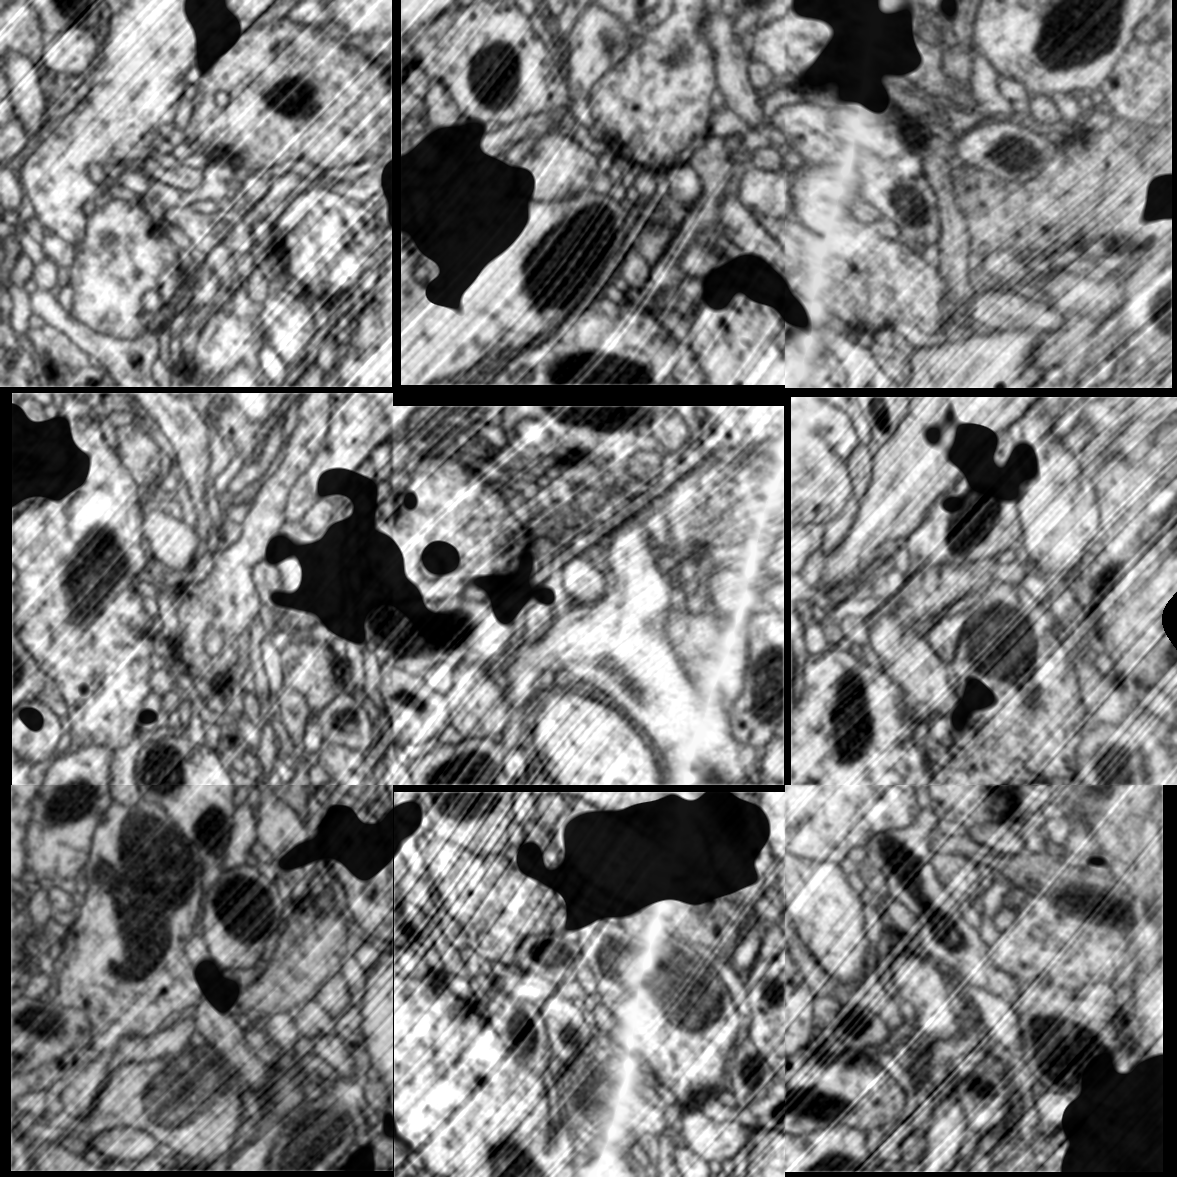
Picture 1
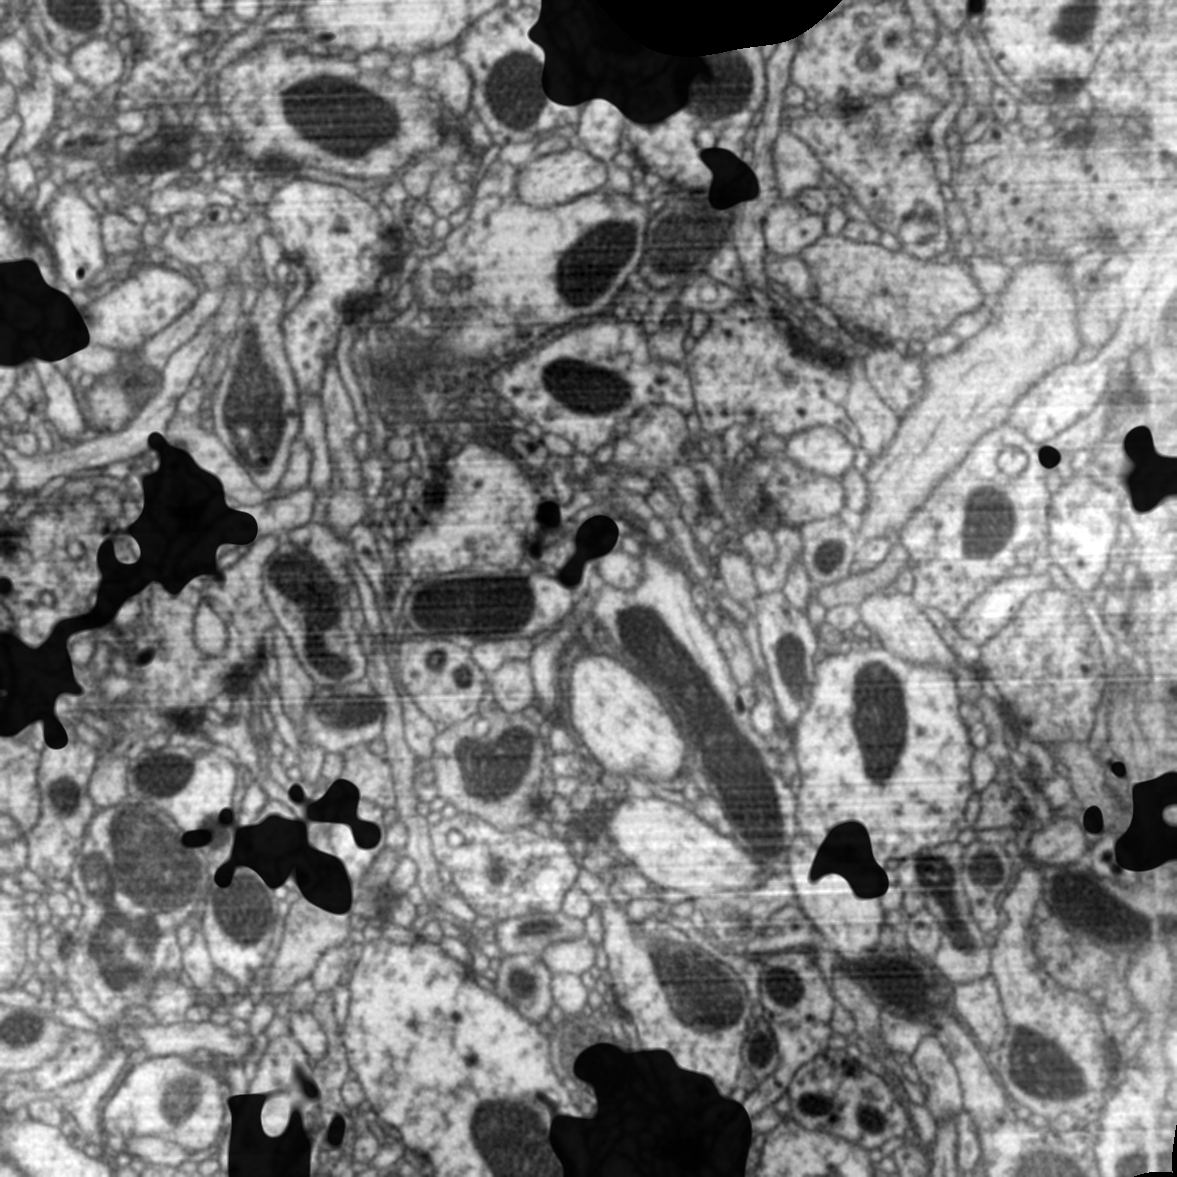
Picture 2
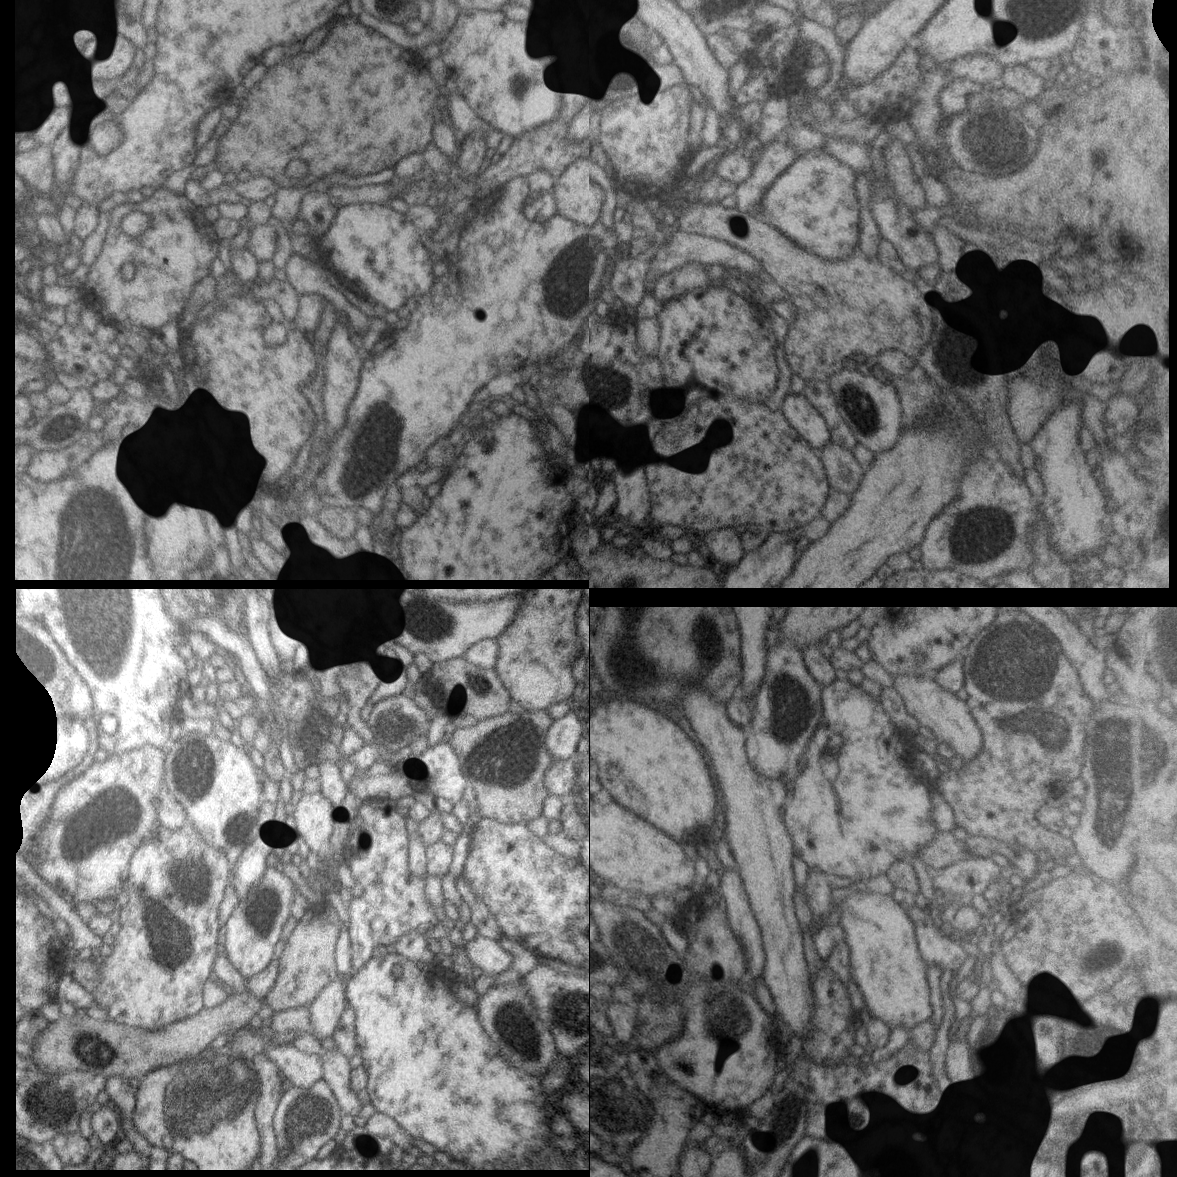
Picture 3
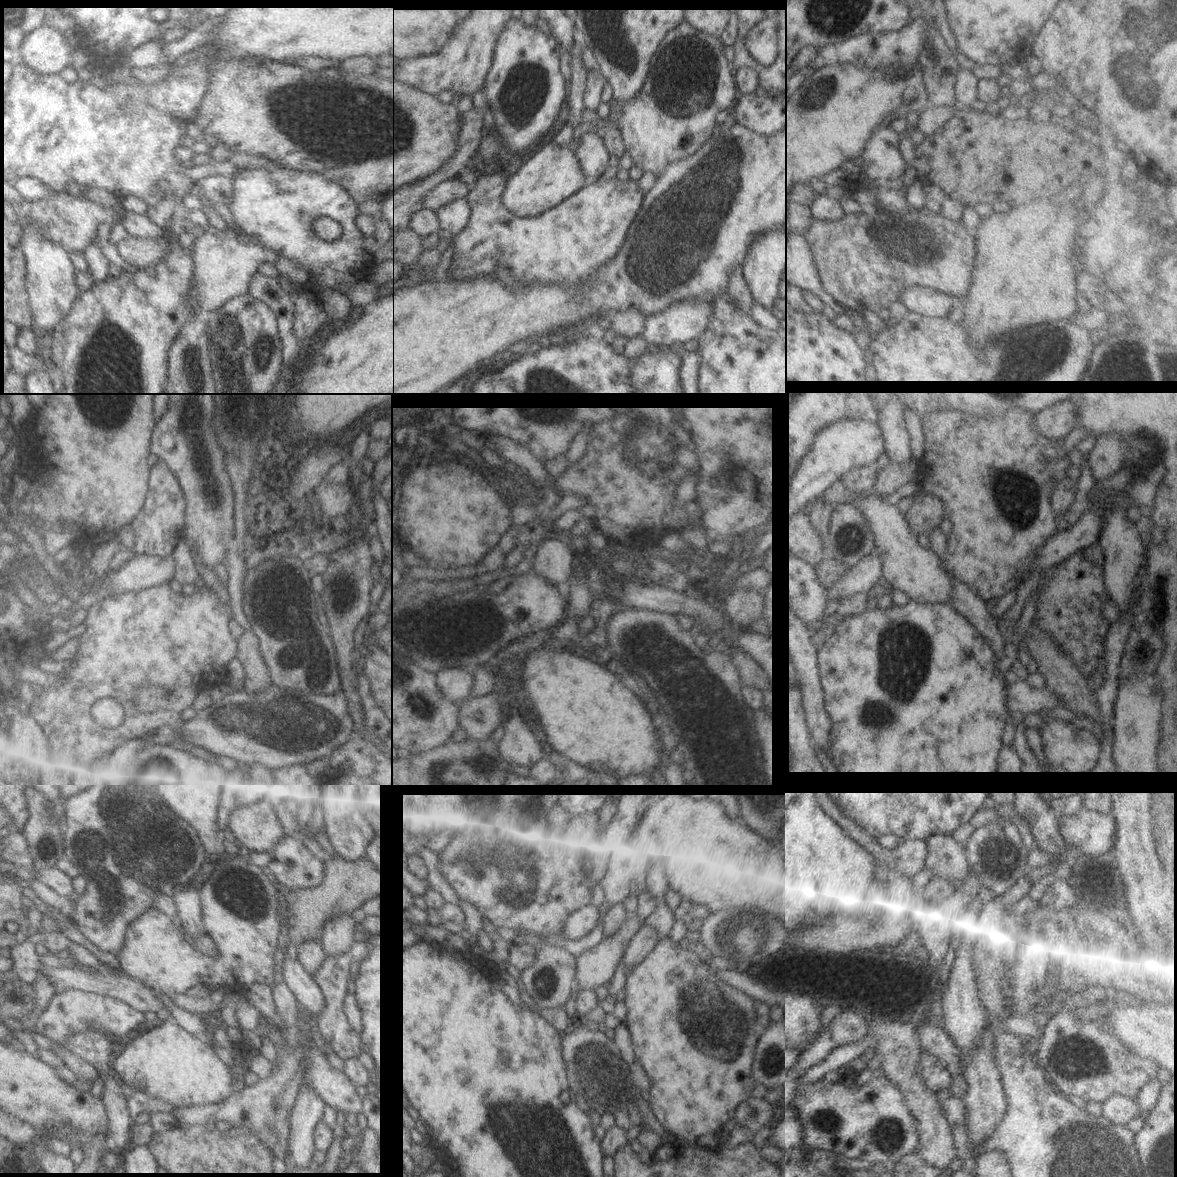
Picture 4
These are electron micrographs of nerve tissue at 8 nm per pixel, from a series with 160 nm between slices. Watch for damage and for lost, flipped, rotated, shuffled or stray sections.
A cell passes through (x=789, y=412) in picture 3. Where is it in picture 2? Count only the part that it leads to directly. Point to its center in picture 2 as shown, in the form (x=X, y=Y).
(x=820, y=449)

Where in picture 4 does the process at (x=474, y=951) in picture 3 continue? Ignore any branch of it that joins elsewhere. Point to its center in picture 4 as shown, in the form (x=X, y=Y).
(x=595, y=968)

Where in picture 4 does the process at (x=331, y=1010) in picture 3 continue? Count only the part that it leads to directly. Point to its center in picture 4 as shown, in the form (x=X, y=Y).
(x=339, y=934)

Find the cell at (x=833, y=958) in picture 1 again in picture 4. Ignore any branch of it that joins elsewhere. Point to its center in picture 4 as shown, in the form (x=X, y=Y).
(x=825, y=872)

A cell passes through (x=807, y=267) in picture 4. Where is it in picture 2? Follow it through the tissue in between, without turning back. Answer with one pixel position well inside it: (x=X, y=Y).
(x=791, y=272)

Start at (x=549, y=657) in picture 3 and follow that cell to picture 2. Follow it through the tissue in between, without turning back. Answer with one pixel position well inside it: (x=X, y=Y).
(x=513, y=687)

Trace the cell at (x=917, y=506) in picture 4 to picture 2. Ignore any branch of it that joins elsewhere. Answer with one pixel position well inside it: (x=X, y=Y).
(x=853, y=591)

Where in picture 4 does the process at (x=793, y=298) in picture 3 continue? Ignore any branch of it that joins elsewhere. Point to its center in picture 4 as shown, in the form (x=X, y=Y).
(x=860, y=265)

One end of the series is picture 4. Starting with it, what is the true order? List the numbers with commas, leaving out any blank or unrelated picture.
4, 2, 1, 3

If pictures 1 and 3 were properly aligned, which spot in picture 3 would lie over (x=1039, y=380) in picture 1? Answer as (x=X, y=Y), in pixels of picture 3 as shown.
(x=1066, y=420)

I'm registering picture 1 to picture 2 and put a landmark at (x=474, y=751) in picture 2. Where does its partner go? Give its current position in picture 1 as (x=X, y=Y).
(x=442, y=779)

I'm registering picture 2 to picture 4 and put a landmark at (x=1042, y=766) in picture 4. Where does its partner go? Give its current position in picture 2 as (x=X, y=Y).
(x=1026, y=802)

